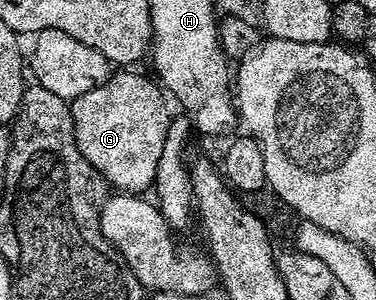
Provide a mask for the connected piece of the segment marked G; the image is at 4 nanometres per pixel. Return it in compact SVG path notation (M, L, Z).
M118 70L100 86L80 94L70 101L70 113L74 123L76 146L80 146L80 154L88 158L111 189L122 194L142 194L153 189L156 178L156 166L160 166L160 154L164 154L164 138L168 138L168 126L172 119L172 111L166 105L168 96L153 79L134 72L138 70Z

